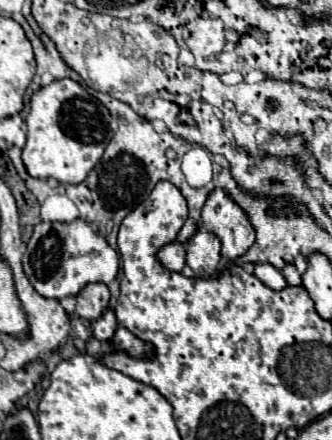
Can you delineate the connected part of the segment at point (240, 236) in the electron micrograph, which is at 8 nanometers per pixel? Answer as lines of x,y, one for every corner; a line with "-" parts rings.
214,190
208,196
202,210
202,228
220,240
220,256
228,262
244,256
256,240
250,220
224,190

